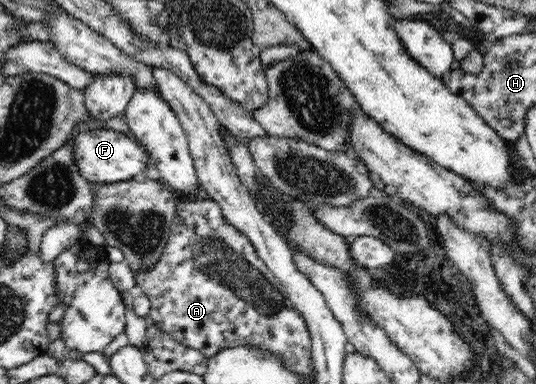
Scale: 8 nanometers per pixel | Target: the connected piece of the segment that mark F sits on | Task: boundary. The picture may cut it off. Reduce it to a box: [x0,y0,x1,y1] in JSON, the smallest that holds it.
[75,128,152,184]

